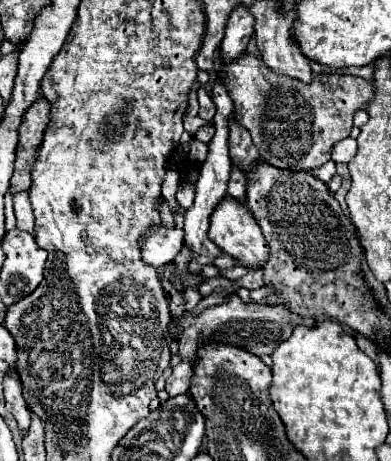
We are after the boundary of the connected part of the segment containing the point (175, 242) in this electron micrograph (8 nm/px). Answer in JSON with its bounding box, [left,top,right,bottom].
[142,227,184,269]

